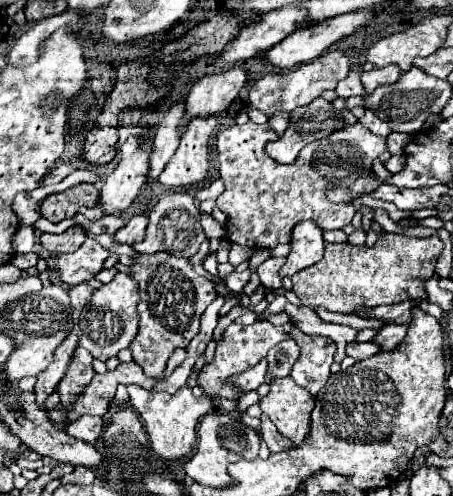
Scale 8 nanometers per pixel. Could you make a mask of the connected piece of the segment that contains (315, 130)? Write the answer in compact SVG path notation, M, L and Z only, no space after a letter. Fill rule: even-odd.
M317 98L309 106L301 106L291 112L287 132L279 140L267 144L267 154L281 164L291 164L303 146L321 140L343 126L345 122L341 112L337 112L331 102Z

